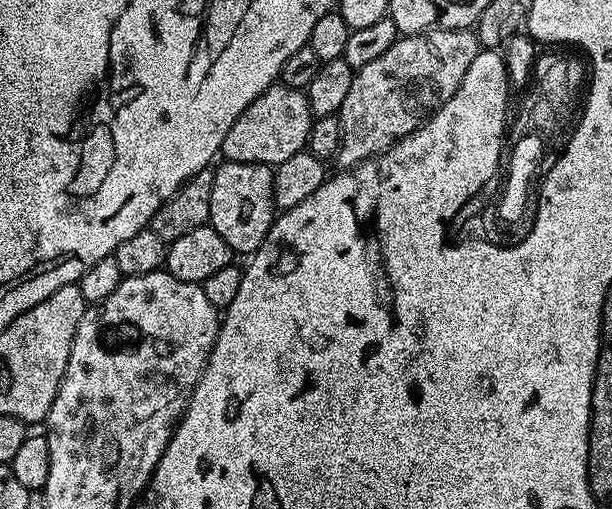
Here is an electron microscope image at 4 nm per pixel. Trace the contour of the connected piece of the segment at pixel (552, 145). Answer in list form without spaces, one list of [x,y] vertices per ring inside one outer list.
[[[533,41],[527,42],[526,51],[527,55],[522,55],[518,60],[513,60],[510,63],[510,68],[512,73],[520,75],[520,81],[514,79],[511,75],[506,75],[505,80],[505,103],[504,111],[510,111],[512,115],[512,121],[504,121],[504,133],[502,133],[502,141],[498,141],[497,152],[493,158],[492,170],[490,175],[492,175],[492,181],[486,183],[482,189],[478,189],[478,201],[476,201],[476,209],[474,209],[474,215],[470,219],[458,219],[452,215],[452,223],[456,225],[470,225],[472,229],[488,229],[488,247],[494,251],[506,251],[506,243],[512,239],[530,239],[535,235],[535,230],[538,227],[538,221],[536,221],[536,215],[540,211],[540,191],[546,187],[547,183],[550,183],[551,176],[556,174],[556,169],[559,168],[559,163],[562,159],[569,155],[570,149],[573,146],[574,141],[578,138],[579,131],[586,124],[586,111],[589,110],[590,99],[588,99],[588,91],[590,91],[590,85],[588,85],[588,79],[586,75],[590,73],[592,67],[596,67],[594,63],[593,54],[586,45],[580,45],[580,43],[574,43],[574,41],[554,41],[556,43],[556,51],[558,51],[558,57],[554,59],[548,45],[535,45]]]

